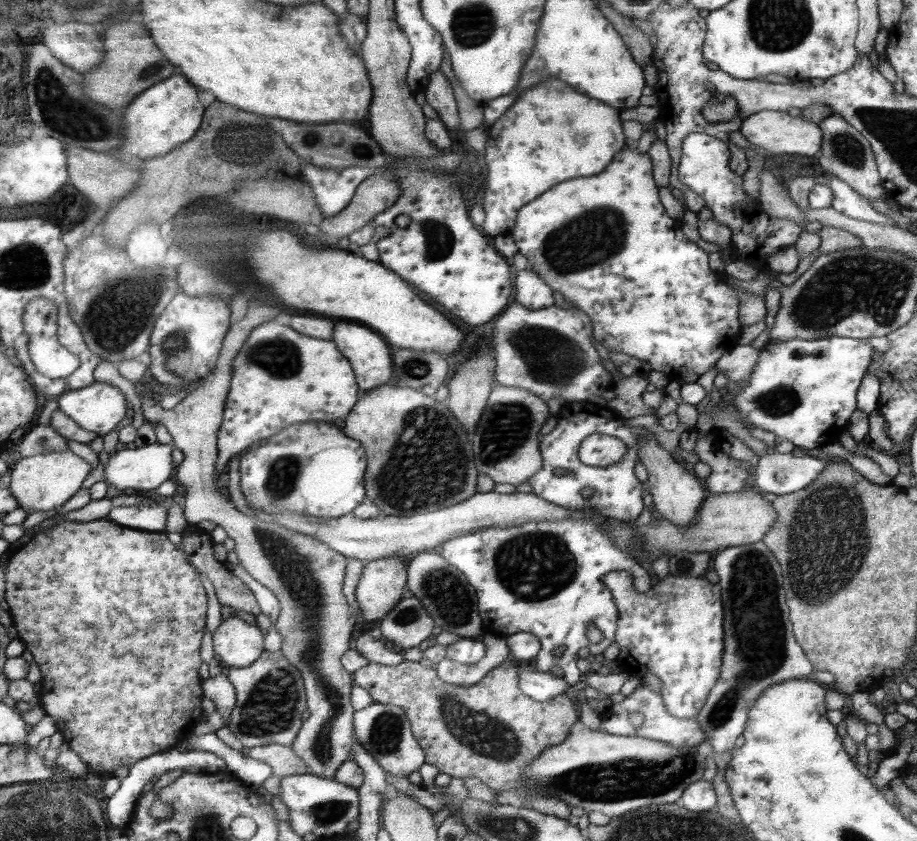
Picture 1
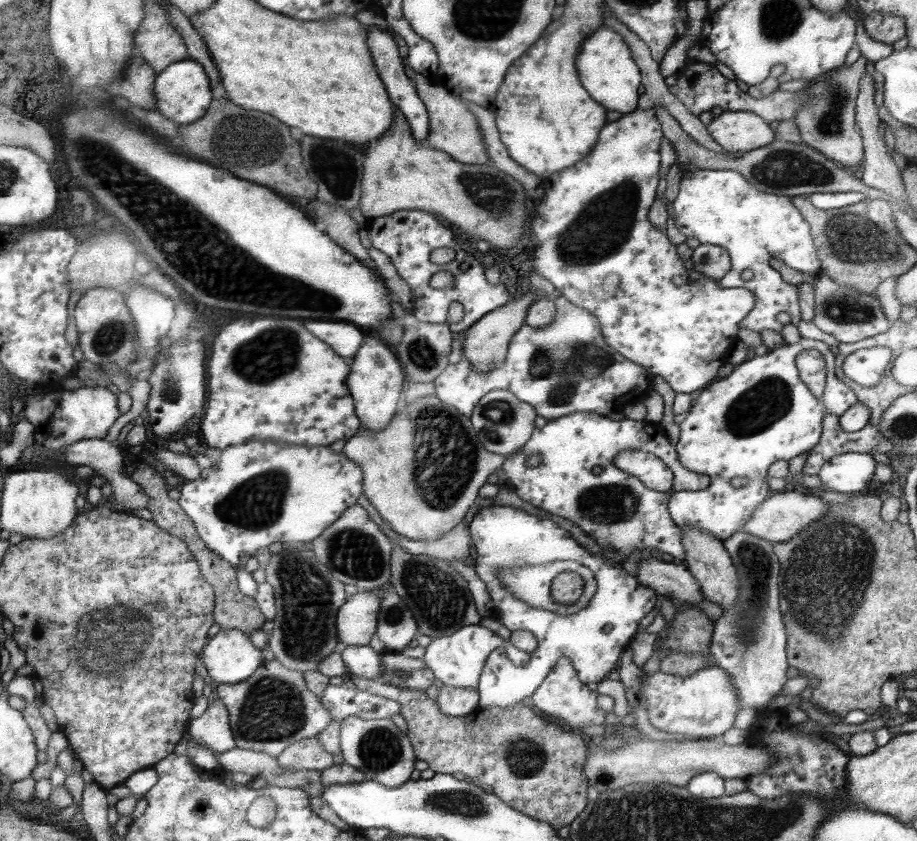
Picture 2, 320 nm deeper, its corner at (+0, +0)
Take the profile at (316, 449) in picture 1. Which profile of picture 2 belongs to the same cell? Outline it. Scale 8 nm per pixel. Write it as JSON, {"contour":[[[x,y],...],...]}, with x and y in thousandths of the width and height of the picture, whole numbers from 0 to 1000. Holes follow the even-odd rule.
{"contour":[[[269,526],[269,528],[263,528],[263,530],[254,530],[254,537],[250,537],[250,542],[245,547],[237,549],[237,554],[239,554],[239,559],[229,559],[225,568],[203,573],[197,581],[195,598],[201,603],[201,608],[206,612],[206,616],[210,618],[210,623],[215,627],[215,634],[217,634],[221,644],[229,654],[240,659],[241,663],[253,669],[254,673],[260,673],[261,661],[264,659],[267,659],[269,663],[276,663],[280,654],[291,652],[296,644],[320,649],[336,648],[353,629],[368,618],[379,602],[387,599],[389,590],[394,587],[394,565],[396,564],[394,555],[389,555],[389,552],[385,551],[385,547],[381,547],[379,542],[374,541],[374,537],[364,540],[359,535],[359,530],[313,530],[313,533],[304,535],[300,528],[291,528],[291,526]]]}

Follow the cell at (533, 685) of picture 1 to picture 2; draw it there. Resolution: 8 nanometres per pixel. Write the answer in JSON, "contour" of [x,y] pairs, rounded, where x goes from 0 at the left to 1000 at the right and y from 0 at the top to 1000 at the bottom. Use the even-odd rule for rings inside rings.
{"contour":[[[612,781],[575,835],[580,837],[583,843],[590,844],[595,851],[610,854],[610,856],[618,859],[623,866],[632,867],[642,861],[649,861],[649,863],[658,861],[661,847],[655,844],[650,835],[651,826],[649,822],[640,819],[638,813],[632,810],[628,794],[621,788],[621,784]]]}

